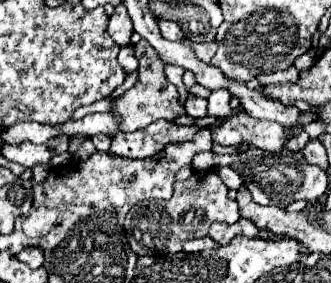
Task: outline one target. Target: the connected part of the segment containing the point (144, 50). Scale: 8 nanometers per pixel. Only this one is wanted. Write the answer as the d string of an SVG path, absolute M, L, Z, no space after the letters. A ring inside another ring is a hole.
M142 39L136 45L136 59L140 61L138 83L132 89L128 89L122 97L118 97L112 109L112 113L116 113L122 119L122 131L144 129L158 119L174 119L178 115L186 115L182 103L178 101L176 87L164 75L164 63L160 61L160 57L156 55L156 51L150 47L148 41Z

